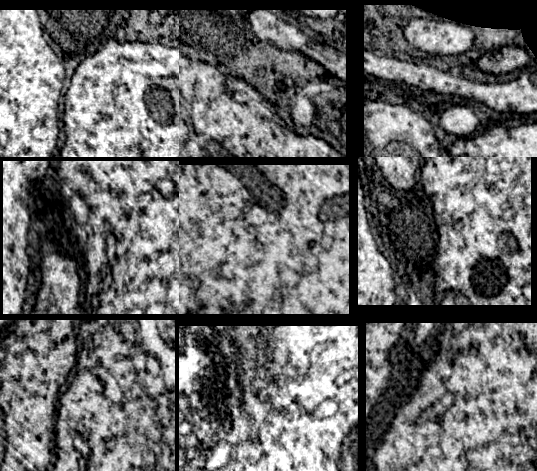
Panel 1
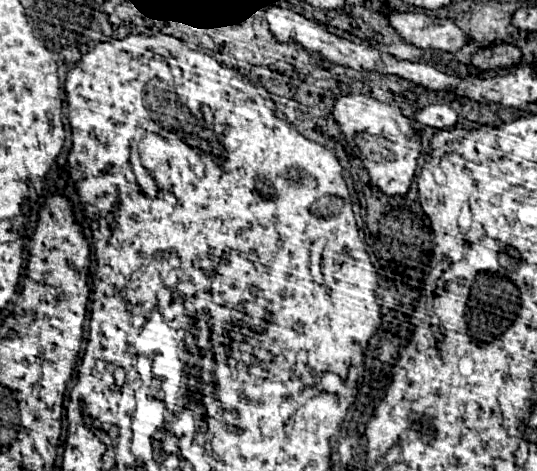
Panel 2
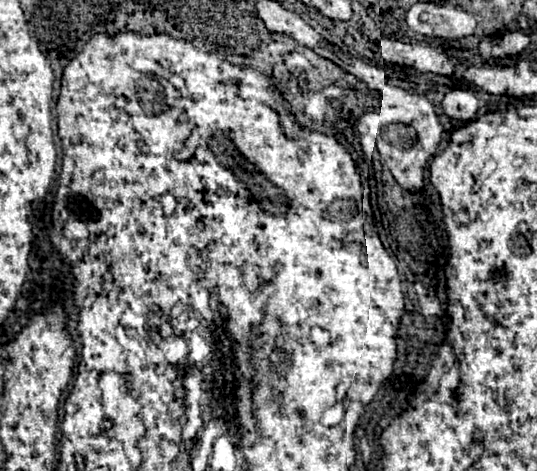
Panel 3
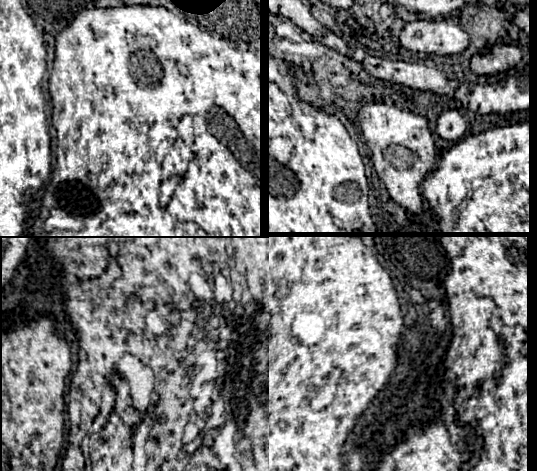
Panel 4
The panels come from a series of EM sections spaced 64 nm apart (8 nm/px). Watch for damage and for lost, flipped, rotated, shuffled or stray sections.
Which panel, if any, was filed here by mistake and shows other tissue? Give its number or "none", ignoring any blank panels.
none

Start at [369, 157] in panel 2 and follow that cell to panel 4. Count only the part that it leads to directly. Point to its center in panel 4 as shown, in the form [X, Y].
[402, 149]

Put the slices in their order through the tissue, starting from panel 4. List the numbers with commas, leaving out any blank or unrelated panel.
4, 3, 1, 2

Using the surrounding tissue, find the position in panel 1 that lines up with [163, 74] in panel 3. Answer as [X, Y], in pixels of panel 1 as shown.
[168, 76]

